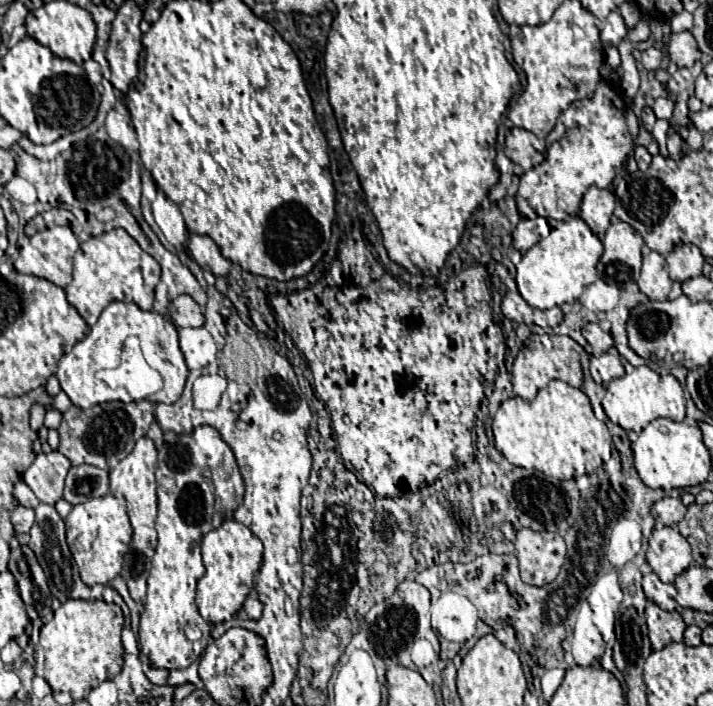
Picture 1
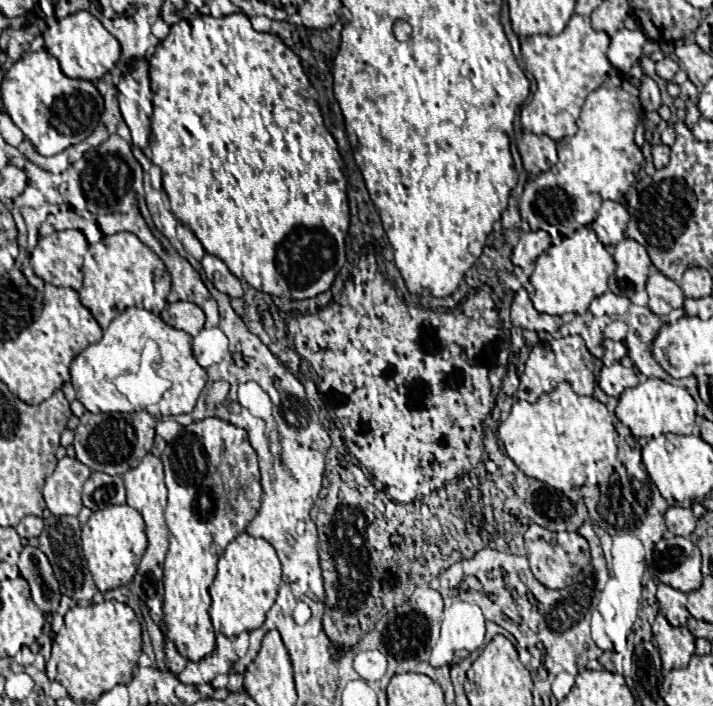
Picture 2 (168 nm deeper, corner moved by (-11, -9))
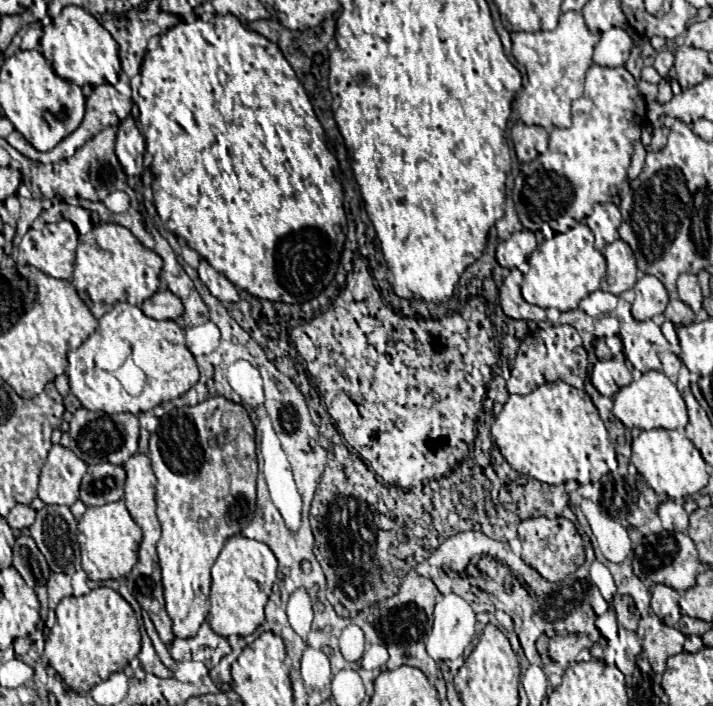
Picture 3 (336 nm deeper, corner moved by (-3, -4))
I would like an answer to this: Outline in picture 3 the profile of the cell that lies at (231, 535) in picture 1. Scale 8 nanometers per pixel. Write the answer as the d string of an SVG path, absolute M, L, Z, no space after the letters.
M242 534L230 536L218 556L218 560L212 566L212 592L210 592L210 610L208 610L208 624L212 626L212 630L224 638L236 634L236 636L248 636L252 634L262 622L264 622L264 604L270 596L270 588L276 580L276 556L272 554L272 550L258 540L250 540Z

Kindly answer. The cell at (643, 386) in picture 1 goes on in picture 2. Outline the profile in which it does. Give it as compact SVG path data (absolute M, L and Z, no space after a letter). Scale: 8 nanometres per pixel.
M650 377L636 387L626 389L616 407L616 417L630 427L634 437L658 437L666 433L690 435L696 425L696 401L684 387L676 387L662 379Z

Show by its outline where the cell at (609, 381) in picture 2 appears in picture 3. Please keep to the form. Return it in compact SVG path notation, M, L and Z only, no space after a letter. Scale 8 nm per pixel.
M623 350L610 359L597 360L590 380L600 394L607 397L614 396L620 388L630 384L633 377Z

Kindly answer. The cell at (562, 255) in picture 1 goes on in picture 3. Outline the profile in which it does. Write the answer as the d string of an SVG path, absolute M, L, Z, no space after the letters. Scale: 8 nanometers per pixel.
M578 222L566 234L554 234L552 240L544 240L528 258L530 270L528 270L528 274L524 274L524 284L522 284L524 300L530 302L530 304L536 304L540 308L558 308L560 312L578 308L578 304L580 304L580 300L584 296L588 296L590 292L600 288L600 280L606 274L606 260L596 250L594 242L594 234L592 234L592 230L584 222Z

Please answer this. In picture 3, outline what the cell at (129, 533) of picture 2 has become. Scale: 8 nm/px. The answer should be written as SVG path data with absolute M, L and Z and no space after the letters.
M122 500L104 506L88 506L78 522L78 544L82 552L82 568L90 580L102 582L126 576L138 560L138 546L142 540L140 526L130 518Z

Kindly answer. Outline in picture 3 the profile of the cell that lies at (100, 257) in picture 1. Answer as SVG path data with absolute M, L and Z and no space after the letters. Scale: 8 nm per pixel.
M120 224L94 226L86 236L80 236L72 286L90 308L94 318L102 318L117 302L140 306L160 286L162 258L144 248L132 232Z

